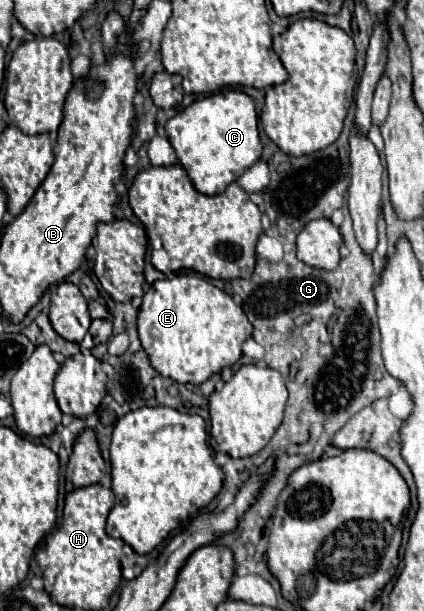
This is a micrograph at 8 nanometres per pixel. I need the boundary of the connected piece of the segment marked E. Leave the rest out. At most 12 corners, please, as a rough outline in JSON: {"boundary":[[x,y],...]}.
{"boundary":[[199,274],[151,284],[151,366],[201,384],[241,358],[241,306]]}

